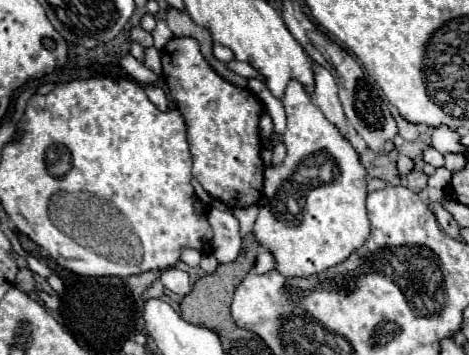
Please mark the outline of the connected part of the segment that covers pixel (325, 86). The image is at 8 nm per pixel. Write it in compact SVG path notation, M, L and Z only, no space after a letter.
M313 61L313 73L315 73L315 89L313 89L313 101L319 105L319 109L325 113L325 117L343 129L343 135L347 135L347 123L345 123L345 113L341 107L341 101L337 97L337 83L335 77L331 75L329 69L321 67L319 63Z

